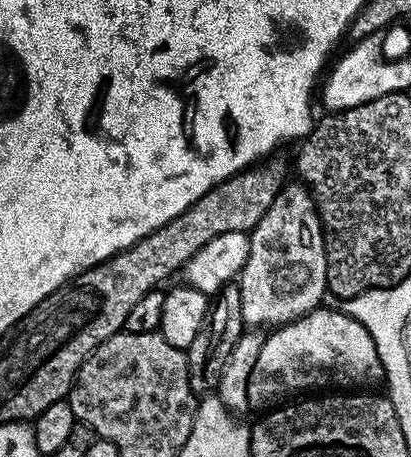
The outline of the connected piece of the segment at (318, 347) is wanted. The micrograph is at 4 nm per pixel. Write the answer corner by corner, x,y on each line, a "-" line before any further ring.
340,308
312,309
307,315
295,319
291,323
274,328
268,338
262,340
259,359
255,359
255,371
251,371
251,379
247,383
247,399
249,409
268,411
298,395
309,395
317,391
369,391
385,379
385,368
379,359
379,351
375,347
375,339
353,317
342,313

